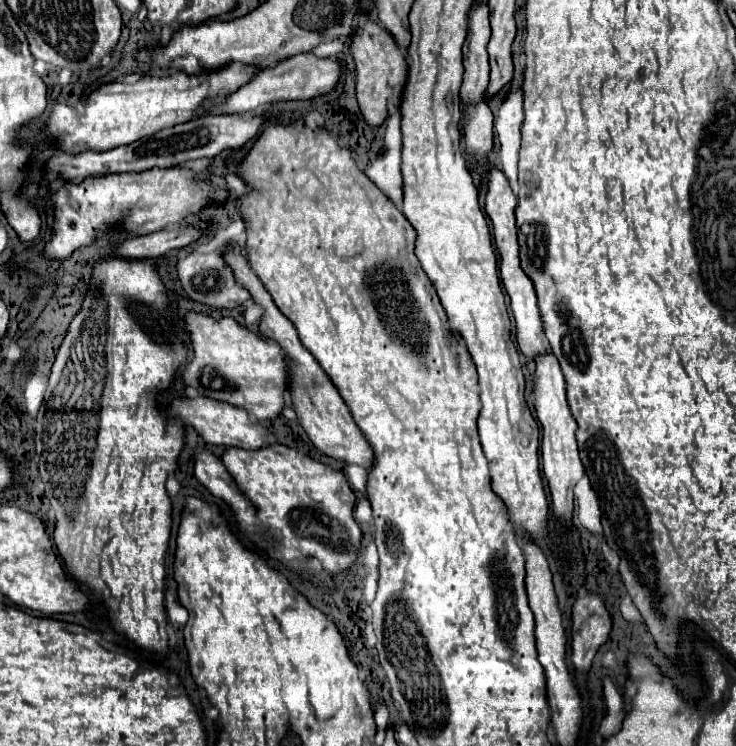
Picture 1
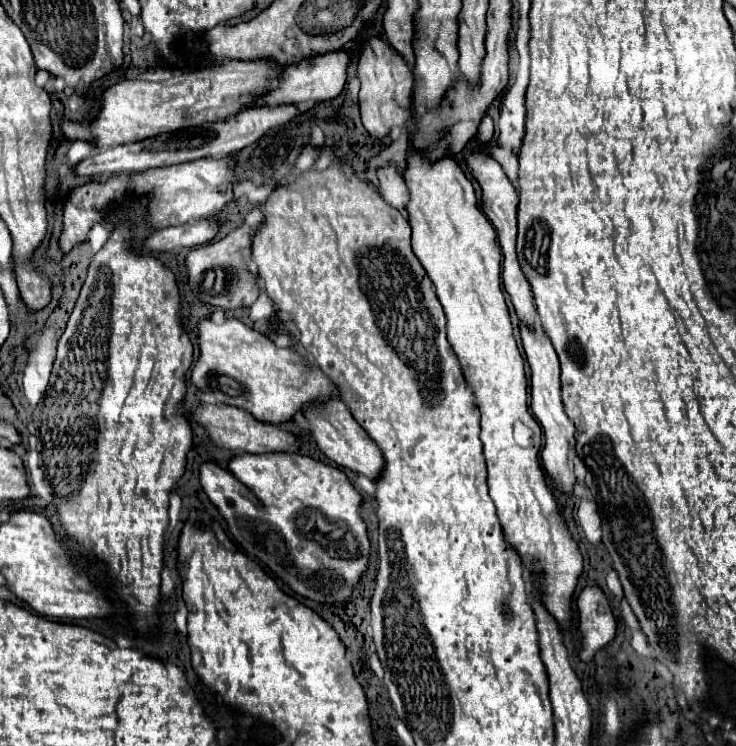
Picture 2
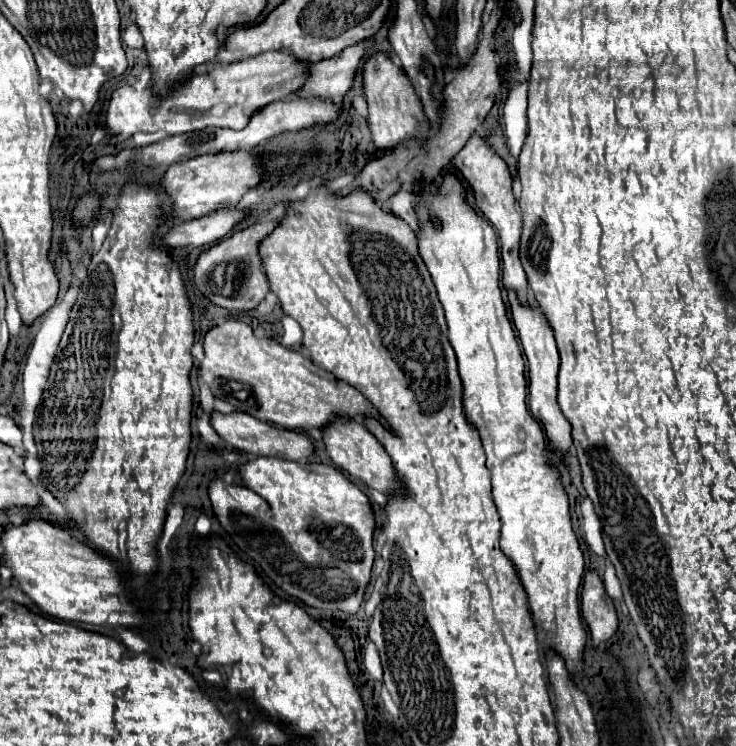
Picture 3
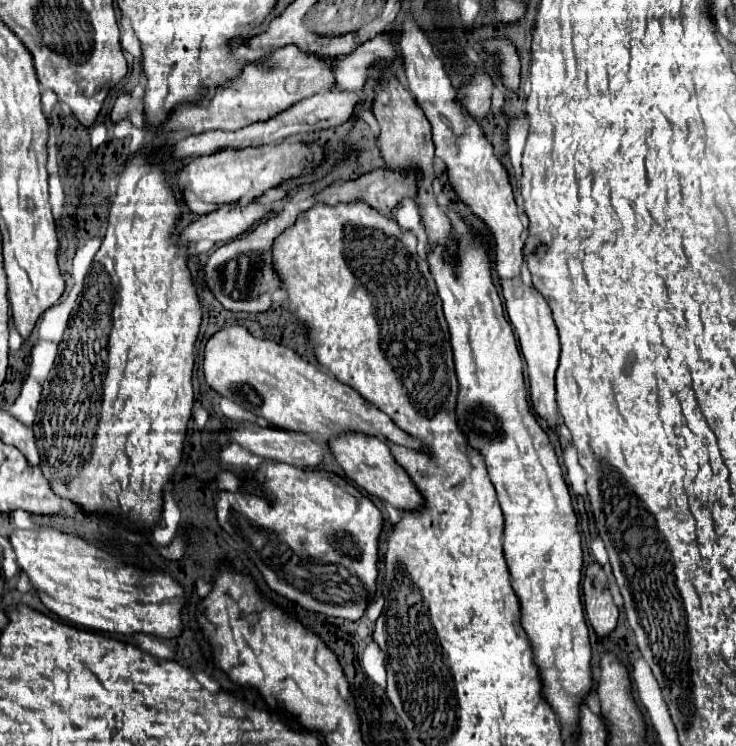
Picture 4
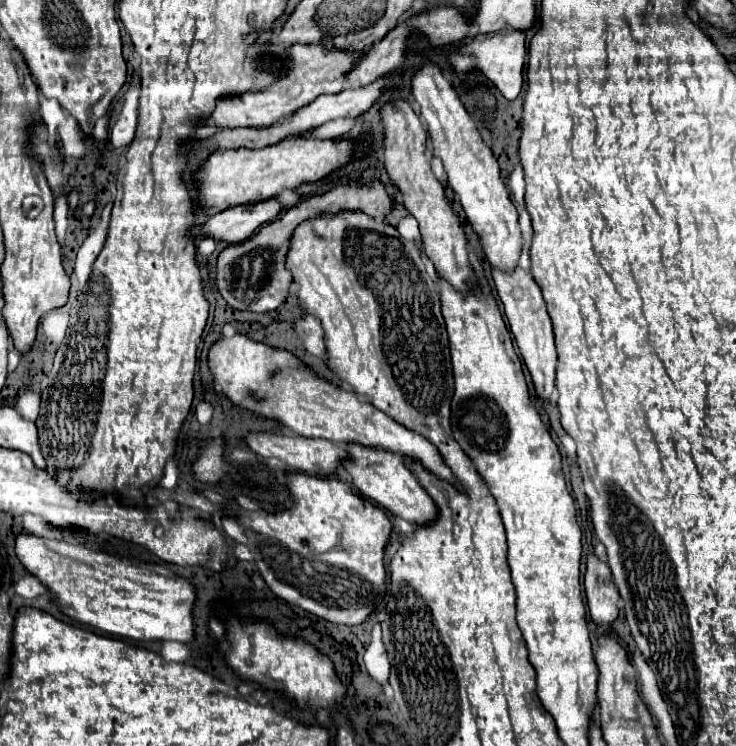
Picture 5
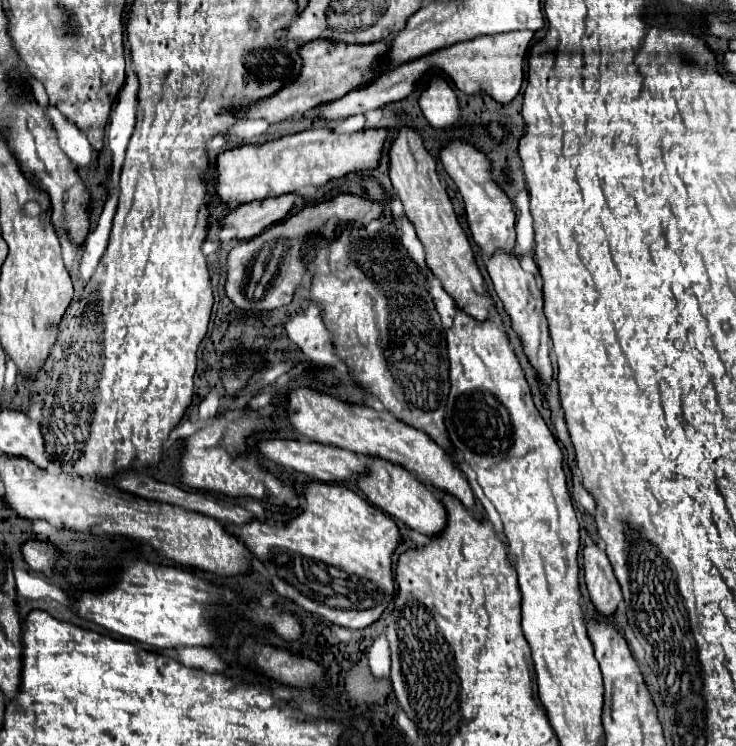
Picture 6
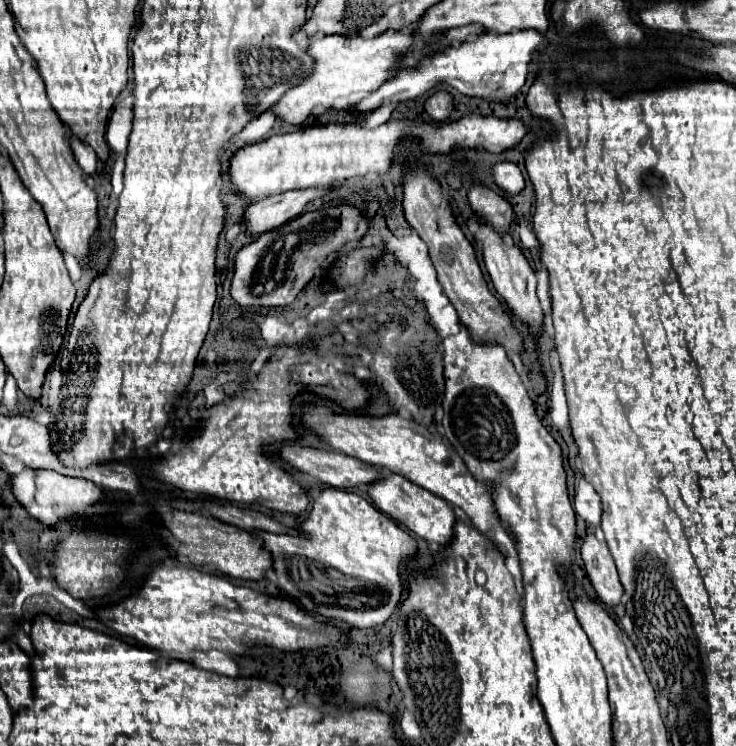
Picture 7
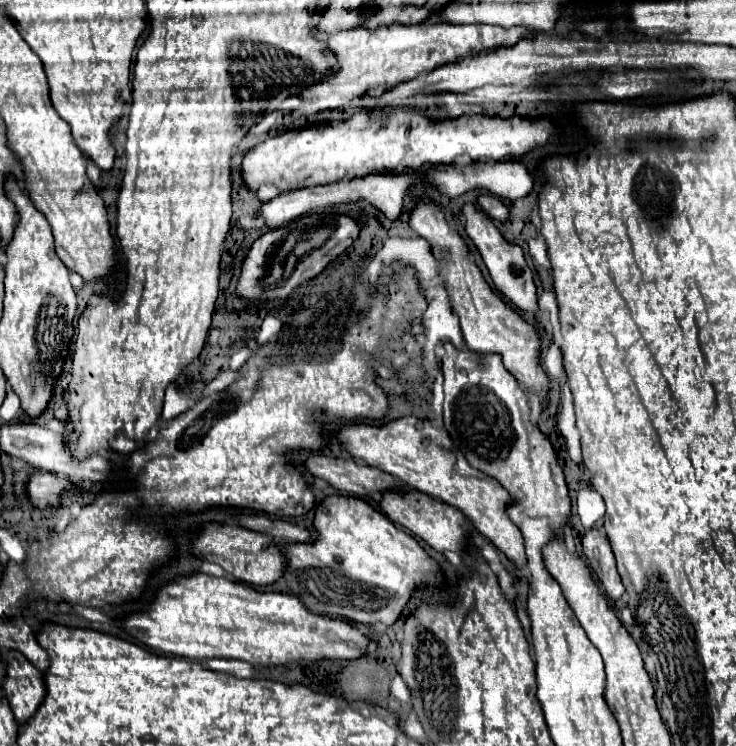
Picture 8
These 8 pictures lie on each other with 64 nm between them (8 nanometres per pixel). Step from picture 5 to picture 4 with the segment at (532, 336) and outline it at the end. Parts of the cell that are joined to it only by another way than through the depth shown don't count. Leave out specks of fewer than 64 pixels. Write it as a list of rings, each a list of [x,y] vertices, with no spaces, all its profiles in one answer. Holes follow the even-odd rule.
[[[520,278],[518,280],[500,280],[500,284],[502,284],[504,300],[506,300],[508,318],[516,330],[520,350],[526,360],[528,378],[530,378],[532,410],[536,416],[540,416],[550,426],[550,430],[556,432],[560,426],[560,414],[558,414],[558,406],[556,406],[554,376],[556,376],[558,358],[560,358],[560,344],[558,344],[558,334],[556,334],[556,326],[554,326],[550,308],[546,304],[546,300],[532,286],[526,286]]]

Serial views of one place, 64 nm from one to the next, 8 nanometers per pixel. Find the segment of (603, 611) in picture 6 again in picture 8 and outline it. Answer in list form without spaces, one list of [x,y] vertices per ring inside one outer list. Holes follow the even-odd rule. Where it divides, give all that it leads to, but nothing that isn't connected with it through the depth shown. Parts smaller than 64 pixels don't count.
[[[588,530],[582,538],[582,550],[592,574],[598,578],[604,590],[604,596],[610,602],[616,602],[624,594],[624,586],[620,582],[620,574],[616,572],[616,562],[608,538],[600,536],[598,530]]]

